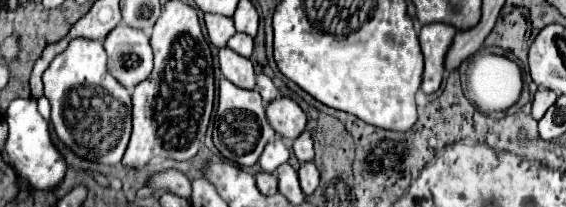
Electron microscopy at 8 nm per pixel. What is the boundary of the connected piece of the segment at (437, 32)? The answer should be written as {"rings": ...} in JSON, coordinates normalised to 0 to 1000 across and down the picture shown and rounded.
{"rings":[[[753,116],[746,126],[739,193],[749,261],[749,357],[746,357],[746,435],[749,454],[767,454],[781,406],[781,300],[784,261],[806,164],[802,126],[788,116]]]}

